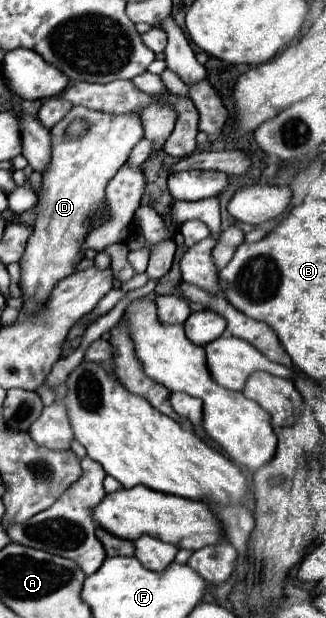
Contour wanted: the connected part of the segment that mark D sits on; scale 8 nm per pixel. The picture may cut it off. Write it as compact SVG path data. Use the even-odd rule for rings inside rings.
M74 106L64 120L60 120L52 130L52 162L42 174L42 194L38 198L38 220L34 224L34 234L26 246L20 260L22 276L20 288L24 292L24 308L34 310L46 302L50 290L66 276L70 276L80 262L80 246L88 234L88 216L102 208L104 188L110 178L128 160L132 148L144 138L142 116L130 114L106 114L94 112L84 106ZM76 118L88 124L82 136L66 136L66 128Z

